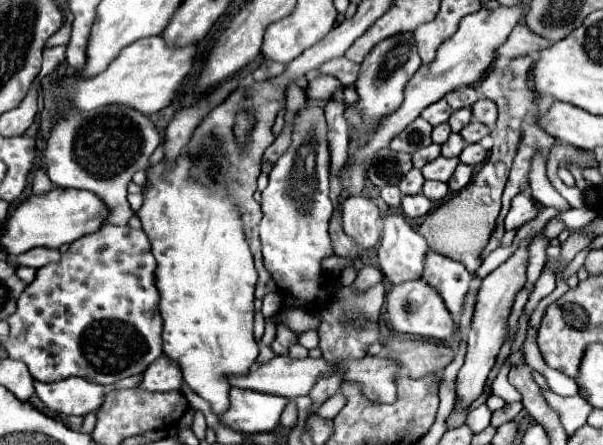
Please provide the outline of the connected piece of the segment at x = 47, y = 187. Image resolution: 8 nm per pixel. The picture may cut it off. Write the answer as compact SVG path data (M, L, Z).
M36 169L36 171L34 171L32 193L34 193L34 195L42 195L42 193L48 193L48 191L52 191L52 189L54 189L54 185L52 185L52 181L48 181L46 173L44 173L42 169Z

